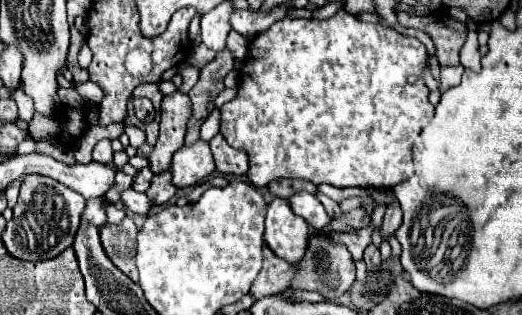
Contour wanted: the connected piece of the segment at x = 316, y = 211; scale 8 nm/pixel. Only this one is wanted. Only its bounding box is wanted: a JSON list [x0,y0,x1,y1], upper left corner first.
[287,191,331,229]

